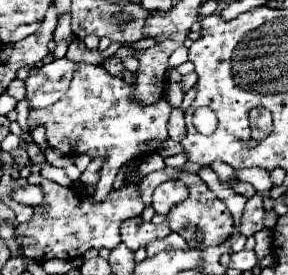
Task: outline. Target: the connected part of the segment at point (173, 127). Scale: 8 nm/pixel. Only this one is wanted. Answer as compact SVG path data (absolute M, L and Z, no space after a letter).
M174 108L168 120L168 136L176 142L180 142L186 136L186 126L184 126L184 112L180 108Z

